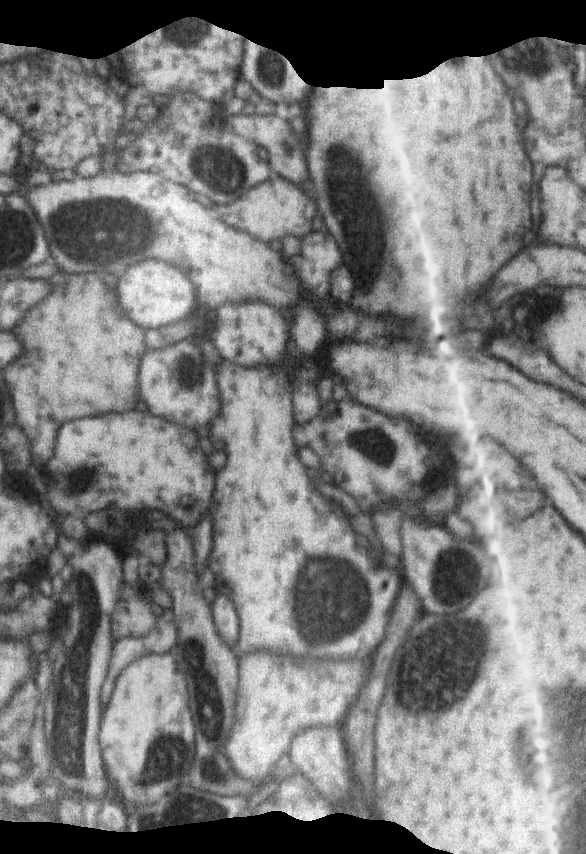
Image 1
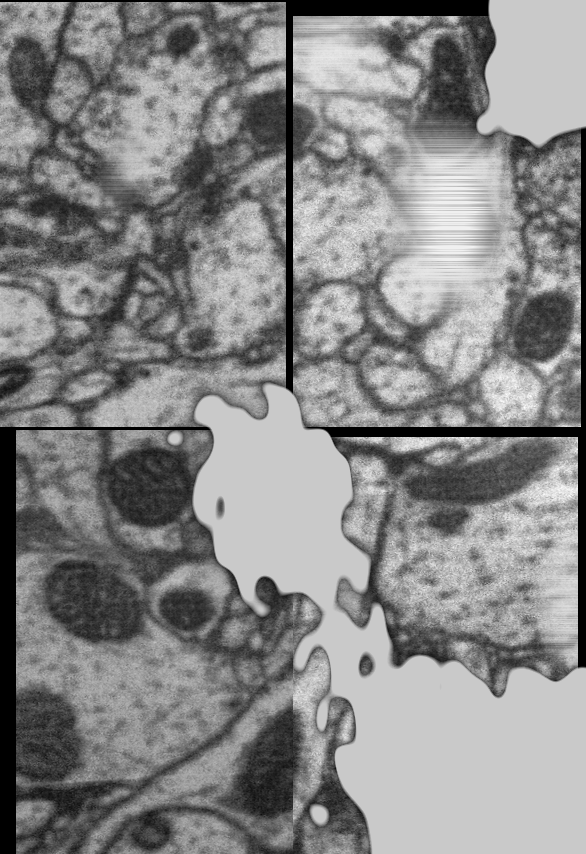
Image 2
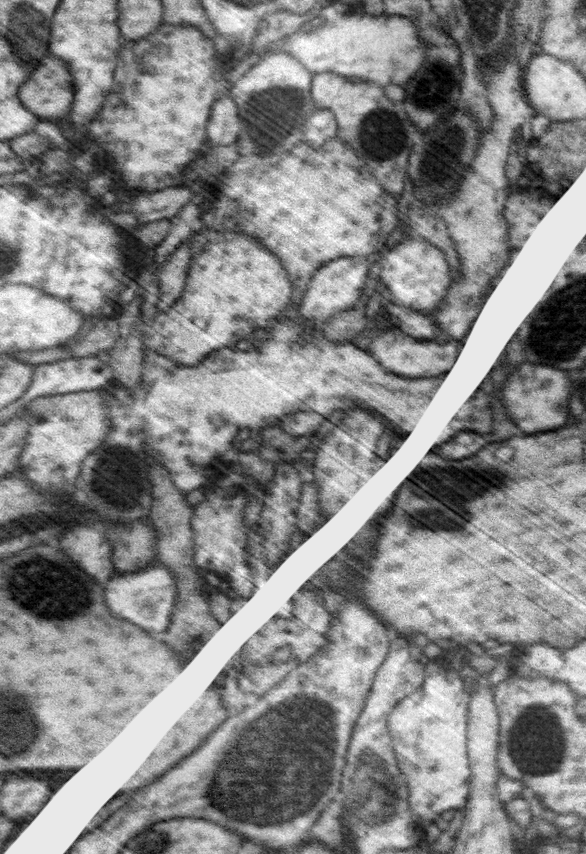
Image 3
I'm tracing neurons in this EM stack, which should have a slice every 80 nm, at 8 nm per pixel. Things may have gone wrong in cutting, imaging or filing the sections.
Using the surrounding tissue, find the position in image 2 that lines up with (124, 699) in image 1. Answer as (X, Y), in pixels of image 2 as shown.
(2, 294)

